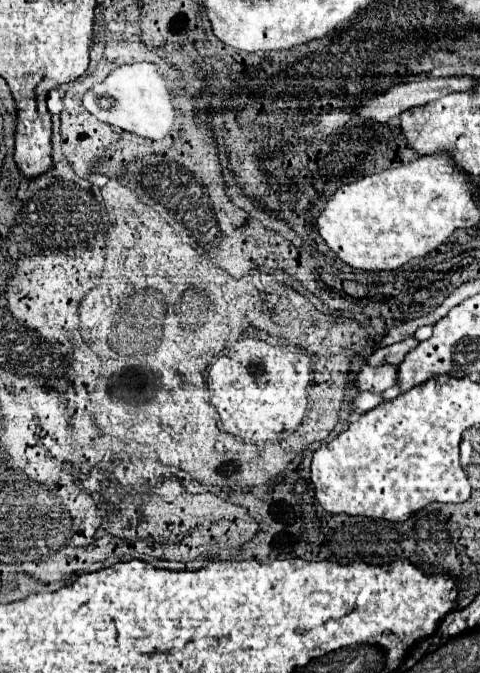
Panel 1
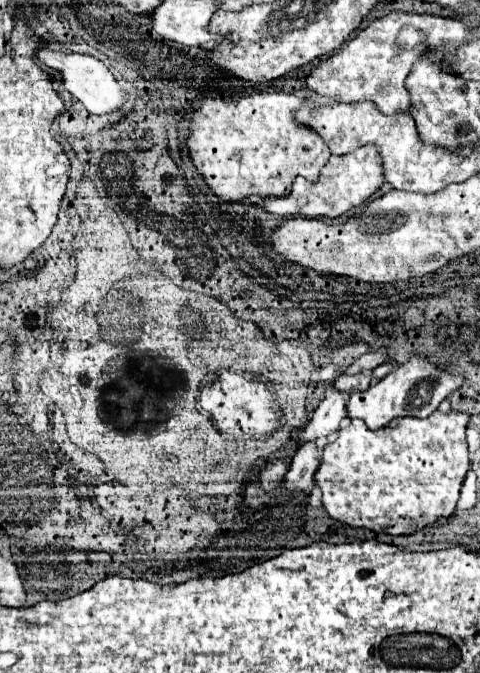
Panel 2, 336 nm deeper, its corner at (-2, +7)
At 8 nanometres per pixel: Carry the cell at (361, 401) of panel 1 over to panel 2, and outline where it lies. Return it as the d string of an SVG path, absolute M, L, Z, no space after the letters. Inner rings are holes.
M308 443L300 447L294 455L294 463L286 475L286 489L288 491L298 491L304 495L312 493L312 481L314 473L318 469L318 459L316 459L316 443Z

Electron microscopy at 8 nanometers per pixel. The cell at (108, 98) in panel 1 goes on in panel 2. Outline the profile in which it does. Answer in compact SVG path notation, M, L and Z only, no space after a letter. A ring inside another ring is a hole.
M48 47L38 49L36 57L40 59L40 63L44 63L50 69L56 69L64 81L64 87L88 109L88 113L94 115L102 115L102 113L110 113L120 109L126 101L128 95L124 93L122 85L114 79L114 75L106 69L106 65L98 59L94 59L92 55L82 55L82 53L70 53L70 51L54 51Z

